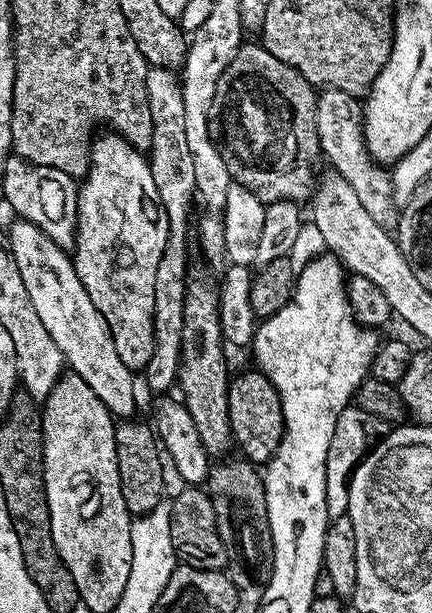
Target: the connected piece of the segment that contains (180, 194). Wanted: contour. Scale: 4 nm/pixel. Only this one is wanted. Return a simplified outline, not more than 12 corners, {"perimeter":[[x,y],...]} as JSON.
{"perimeter":[[147,68],[148,160],[168,215],[156,267],[154,395],[175,388],[195,204],[184,95]]}

